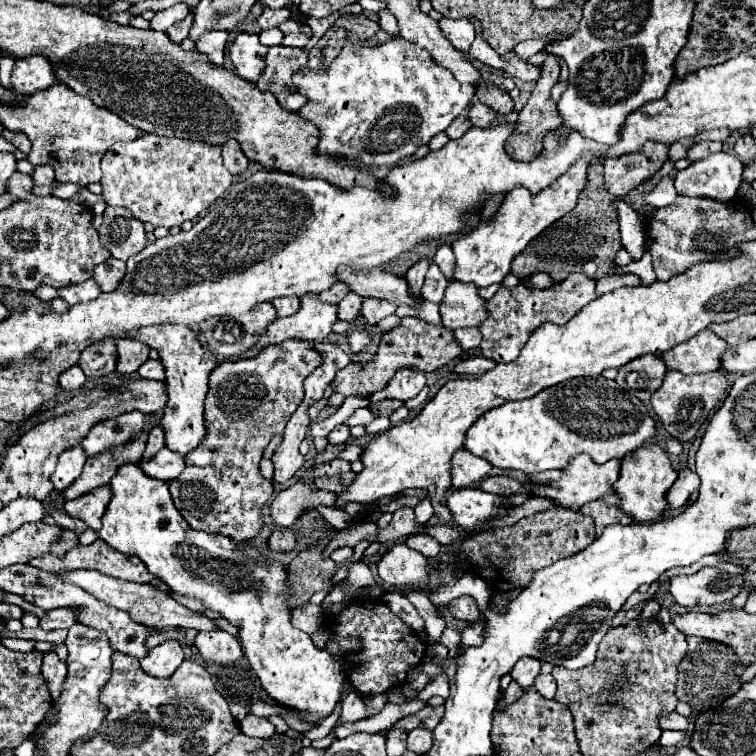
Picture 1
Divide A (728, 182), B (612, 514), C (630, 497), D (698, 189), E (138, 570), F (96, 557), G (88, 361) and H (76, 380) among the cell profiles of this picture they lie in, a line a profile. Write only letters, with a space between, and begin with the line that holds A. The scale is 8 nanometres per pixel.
A D
B
C
E F
G
H

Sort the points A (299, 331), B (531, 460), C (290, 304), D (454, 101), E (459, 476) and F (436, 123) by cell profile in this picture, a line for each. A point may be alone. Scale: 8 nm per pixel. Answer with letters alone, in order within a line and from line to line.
A
B
C
D F
E

